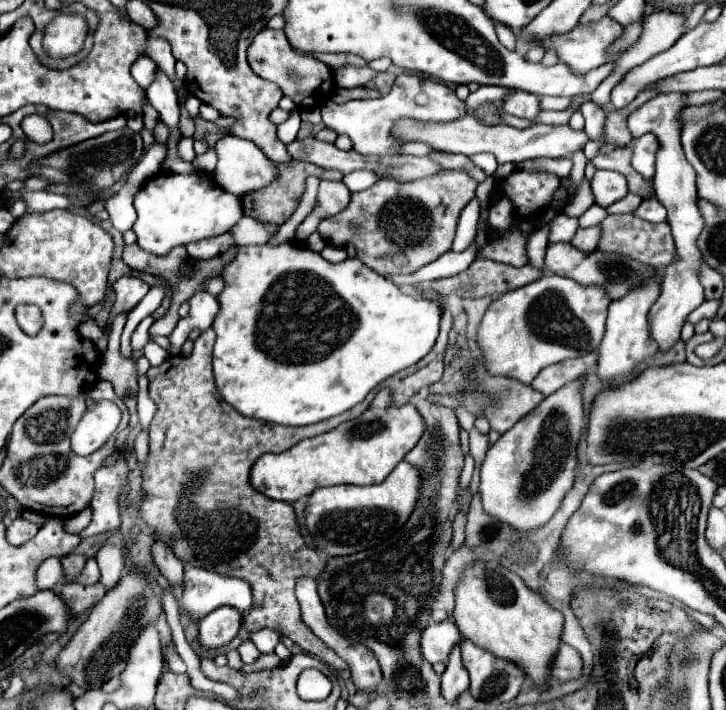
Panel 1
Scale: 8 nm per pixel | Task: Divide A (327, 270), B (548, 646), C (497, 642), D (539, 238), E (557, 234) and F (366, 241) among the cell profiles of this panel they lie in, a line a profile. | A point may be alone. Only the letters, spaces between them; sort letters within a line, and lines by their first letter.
A
B C
D
E
F

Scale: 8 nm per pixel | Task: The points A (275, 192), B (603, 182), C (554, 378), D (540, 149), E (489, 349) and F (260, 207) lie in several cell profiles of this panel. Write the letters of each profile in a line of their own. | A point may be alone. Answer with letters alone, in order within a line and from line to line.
A F
B
C
D
E

